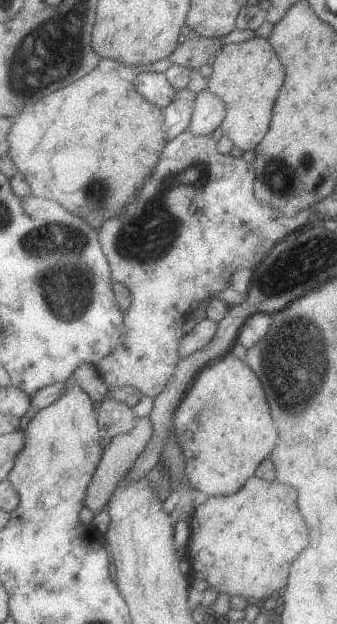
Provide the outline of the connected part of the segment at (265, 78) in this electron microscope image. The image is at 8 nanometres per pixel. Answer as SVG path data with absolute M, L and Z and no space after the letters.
M254 37L241 43L230 43L224 47L213 64L212 92L218 93L228 106L228 116L222 126L224 134L244 151L254 151L268 132L272 108L278 92L284 84L284 66L266 37Z

